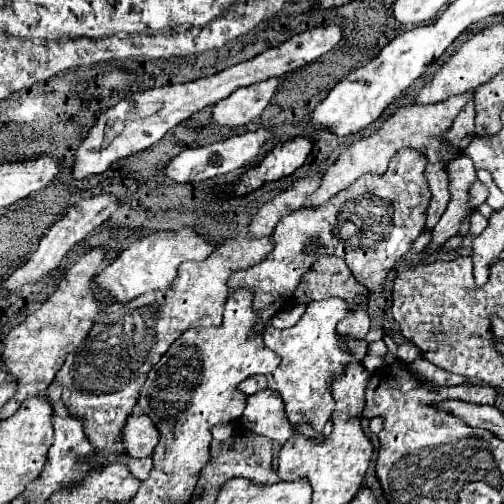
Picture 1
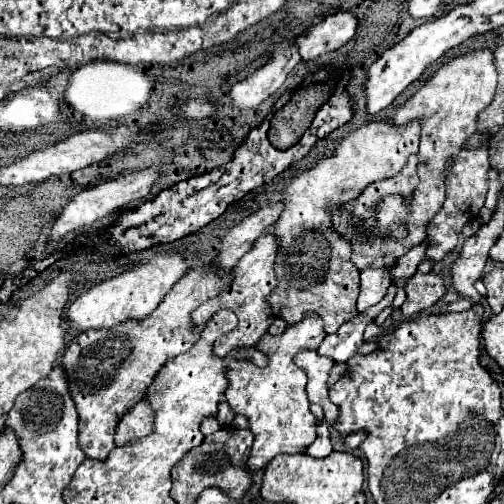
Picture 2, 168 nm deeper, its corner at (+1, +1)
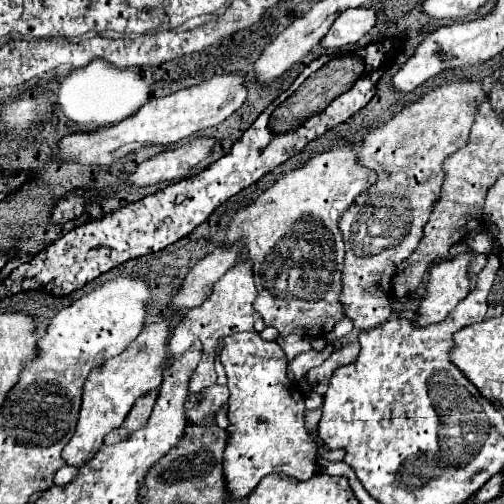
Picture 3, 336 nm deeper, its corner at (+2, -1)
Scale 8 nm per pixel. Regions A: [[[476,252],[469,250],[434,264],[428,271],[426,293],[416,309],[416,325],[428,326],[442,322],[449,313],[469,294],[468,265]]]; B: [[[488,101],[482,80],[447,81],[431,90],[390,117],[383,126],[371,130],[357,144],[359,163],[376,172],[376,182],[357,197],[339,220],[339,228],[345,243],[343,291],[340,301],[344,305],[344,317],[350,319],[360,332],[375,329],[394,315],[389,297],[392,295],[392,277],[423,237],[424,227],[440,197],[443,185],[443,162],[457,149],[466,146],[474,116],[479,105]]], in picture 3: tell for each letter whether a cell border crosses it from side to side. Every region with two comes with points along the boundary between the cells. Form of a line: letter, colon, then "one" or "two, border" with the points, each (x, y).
A: one
B: one

